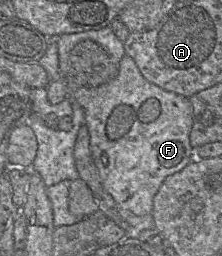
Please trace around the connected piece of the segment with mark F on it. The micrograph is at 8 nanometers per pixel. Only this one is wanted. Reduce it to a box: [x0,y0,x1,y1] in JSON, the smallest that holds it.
[69,54,196,216]

